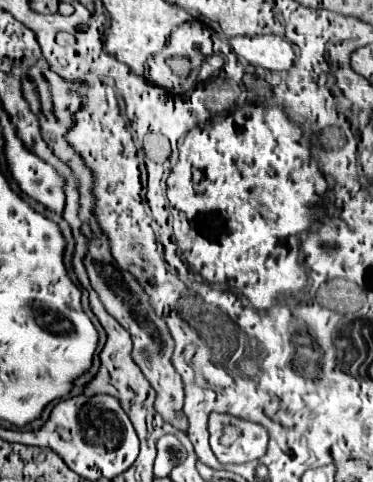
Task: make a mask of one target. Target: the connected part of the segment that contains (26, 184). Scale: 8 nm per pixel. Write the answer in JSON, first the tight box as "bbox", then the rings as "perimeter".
{"bbox":[3,126,65,214],"perimeter":[[[5,126],[3,128],[3,152],[5,152],[5,162],[9,166],[9,174],[11,178],[17,182],[17,186],[27,194],[31,196],[37,204],[41,204],[43,208],[55,212],[55,214],[61,214],[63,212],[63,206],[65,206],[65,196],[63,196],[63,182],[59,180],[57,172],[43,160],[39,160],[39,156],[27,152],[27,148],[23,148],[23,142],[15,136],[15,128],[13,126]]]}

